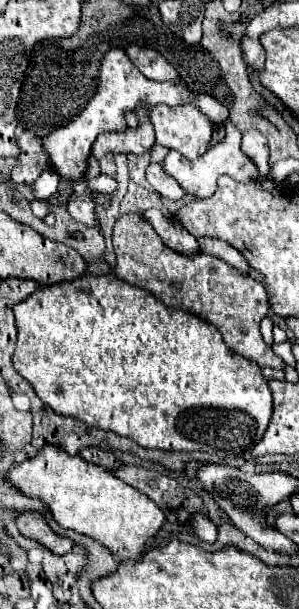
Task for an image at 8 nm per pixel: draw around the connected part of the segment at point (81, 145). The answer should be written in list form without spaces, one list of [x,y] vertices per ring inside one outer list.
[[[113,48],[103,56],[103,64],[101,64],[101,70],[99,70],[99,82],[109,82],[109,92],[105,88],[97,90],[97,94],[89,102],[89,116],[87,116],[87,110],[83,110],[73,122],[57,128],[47,138],[43,138],[43,144],[45,144],[45,148],[51,156],[51,168],[67,180],[83,178],[83,172],[87,168],[87,156],[91,152],[93,140],[101,132],[125,130],[127,124],[125,124],[123,114],[127,110],[133,110],[139,102],[145,102],[145,104],[151,104],[151,106],[167,104],[171,108],[193,104],[193,106],[199,106],[199,110],[213,124],[223,124],[225,118],[227,118],[227,108],[223,104],[219,104],[215,98],[211,98],[207,94],[193,94],[193,90],[181,80],[179,82],[177,80],[175,82],[153,82],[153,80],[143,78],[143,74],[127,58],[123,48]]]

